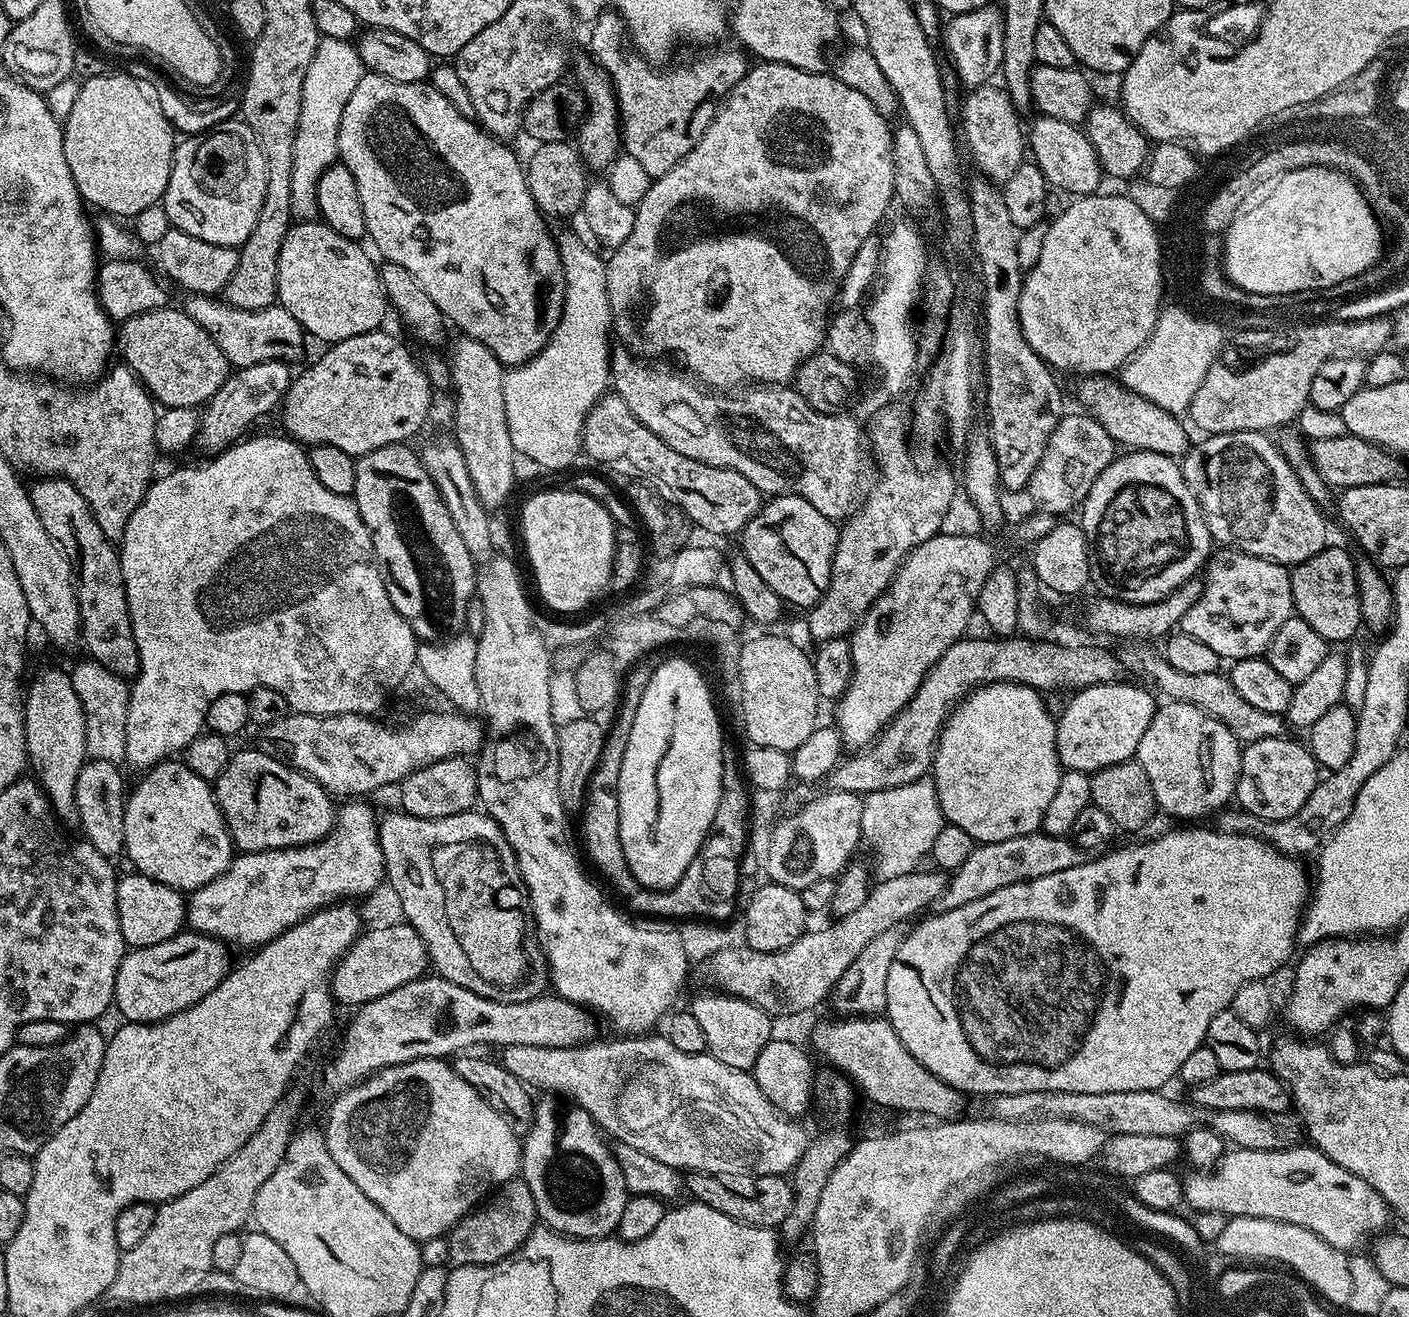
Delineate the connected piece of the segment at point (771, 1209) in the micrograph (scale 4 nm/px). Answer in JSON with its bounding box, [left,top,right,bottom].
[684,1172,794,1229]

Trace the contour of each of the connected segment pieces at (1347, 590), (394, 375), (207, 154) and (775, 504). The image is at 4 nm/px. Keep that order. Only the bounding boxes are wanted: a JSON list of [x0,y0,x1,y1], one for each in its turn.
[[1290,546,1360,642],[282,330,434,458],[162,119,266,249],[742,496,837,610]]

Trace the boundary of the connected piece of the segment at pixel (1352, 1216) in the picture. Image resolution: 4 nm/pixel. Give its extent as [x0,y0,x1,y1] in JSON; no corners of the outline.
[1182,1146,1390,1253]

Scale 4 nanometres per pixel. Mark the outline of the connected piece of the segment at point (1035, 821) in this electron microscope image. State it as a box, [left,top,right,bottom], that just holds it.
[931,680,1061,844]

